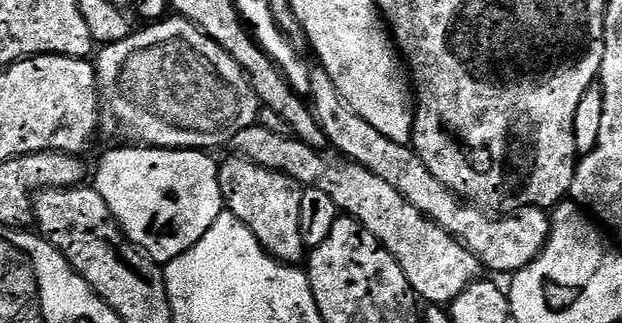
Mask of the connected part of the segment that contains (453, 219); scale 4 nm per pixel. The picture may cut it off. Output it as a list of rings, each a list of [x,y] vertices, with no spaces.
[[[316,67],[316,70],[312,73],[312,93],[316,96],[316,105],[314,101],[316,122],[320,125],[320,130],[324,132],[327,144],[329,146],[333,145],[336,148],[333,150],[337,154],[343,155],[347,160],[357,161],[358,164],[369,169],[374,175],[386,179],[386,183],[390,183],[390,187],[397,189],[411,205],[418,207],[418,211],[425,213],[436,225],[441,225],[451,237],[458,238],[471,253],[479,258],[481,264],[487,270],[490,268],[496,273],[515,275],[519,269],[527,269],[531,261],[543,251],[544,244],[552,233],[552,222],[545,210],[521,209],[511,215],[497,216],[500,217],[497,221],[491,221],[487,217],[489,214],[483,208],[472,203],[465,203],[442,183],[438,183],[438,179],[434,179],[434,175],[430,175],[430,171],[421,163],[415,149],[386,139],[386,135],[382,135],[374,127],[370,127],[370,123],[366,123],[366,119],[362,119],[350,106],[345,105],[340,98],[340,92],[336,90],[330,75],[323,67]]]

